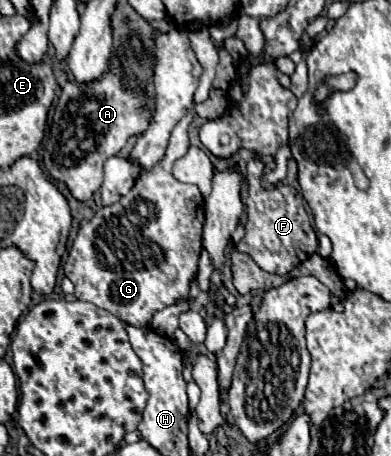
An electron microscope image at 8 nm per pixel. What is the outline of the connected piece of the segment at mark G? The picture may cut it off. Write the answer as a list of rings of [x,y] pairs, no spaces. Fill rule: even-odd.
[[[188,111],[188,115],[178,121],[170,135],[170,145],[164,159],[150,173],[142,173],[128,195],[110,207],[100,207],[96,215],[80,227],[64,263],[66,277],[74,283],[74,295],[80,301],[90,301],[134,327],[148,327],[152,323],[152,315],[172,305],[176,299],[186,297],[190,283],[196,279],[198,255],[202,251],[204,197],[196,185],[180,183],[172,175],[174,161],[184,157],[188,151],[188,125],[192,123],[192,117],[192,111]]]

